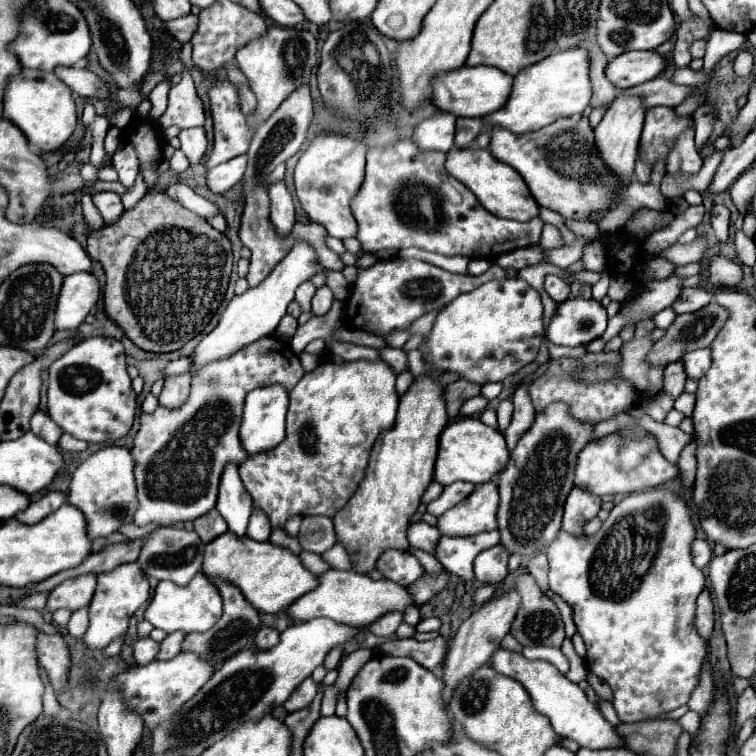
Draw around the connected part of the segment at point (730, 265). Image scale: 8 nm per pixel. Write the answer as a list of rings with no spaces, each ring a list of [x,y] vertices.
[[[717,254],[717,256],[709,258],[707,280],[713,286],[719,286],[719,288],[737,286],[743,280],[743,268],[735,260],[731,260],[731,258],[723,256],[723,254]]]

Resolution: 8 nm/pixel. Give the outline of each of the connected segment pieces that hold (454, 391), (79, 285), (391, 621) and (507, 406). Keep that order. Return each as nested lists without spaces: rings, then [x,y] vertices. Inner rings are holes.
[[[459,378],[457,382],[449,384],[445,388],[445,404],[447,404],[449,418],[457,418],[463,402],[477,394],[481,394],[481,386],[477,386],[473,382],[465,382],[465,378]]]
[[[75,272],[65,276],[57,302],[57,330],[79,328],[101,296],[99,278],[93,272]]]
[[[389,612],[385,616],[381,616],[379,620],[375,620],[369,630],[375,634],[375,636],[381,636],[381,638],[391,638],[397,630],[397,626],[401,624],[403,620],[403,614],[401,612]]]
[[[512,395],[503,400],[497,408],[498,430],[504,432],[509,426],[513,413]]]

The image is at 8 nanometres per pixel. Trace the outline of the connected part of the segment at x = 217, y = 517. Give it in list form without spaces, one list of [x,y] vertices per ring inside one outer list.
[[[211,510],[207,514],[203,514],[201,518],[197,518],[195,522],[195,532],[199,534],[199,538],[207,544],[211,540],[215,540],[217,536],[221,536],[223,532],[227,532],[227,522],[221,518],[221,514],[217,510]]]

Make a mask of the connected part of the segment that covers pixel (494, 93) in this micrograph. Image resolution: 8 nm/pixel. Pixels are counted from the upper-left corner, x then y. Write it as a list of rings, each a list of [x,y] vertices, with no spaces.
[[[463,66],[459,70],[451,70],[445,74],[439,74],[437,80],[433,80],[433,104],[439,110],[451,112],[455,116],[487,116],[495,110],[499,110],[501,106],[505,106],[505,102],[509,100],[513,88],[513,78],[509,74],[503,74],[499,68],[493,66]]]

